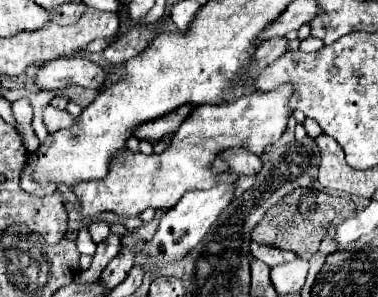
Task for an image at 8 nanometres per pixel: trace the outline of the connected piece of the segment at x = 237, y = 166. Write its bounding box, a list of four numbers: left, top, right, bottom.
[223,148,261,176]

